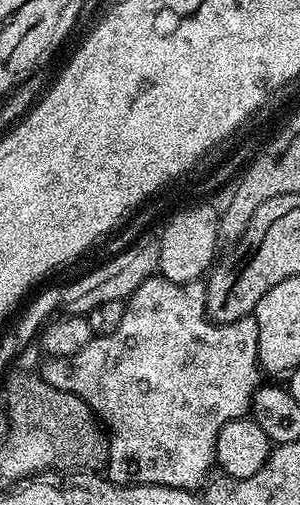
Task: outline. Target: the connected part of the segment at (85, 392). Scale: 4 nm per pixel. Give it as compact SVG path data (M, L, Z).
M159 274L142 282L142 286L138 286L138 290L134 290L134 294L128 297L124 308L125 313L122 314L122 320L113 333L105 336L93 335L91 342L82 346L82 350L78 350L78 354L45 359L44 369L39 369L38 374L47 384L54 386L54 390L62 390L82 398L82 402L86 402L88 407L96 413L101 425L106 429L108 438L106 475L109 480L116 484L165 484L171 488L199 489L209 475L207 472L213 471L214 468L218 430L222 430L222 426L226 422L239 420L249 415L252 396L262 383L256 321L252 316L244 316L241 320L235 320L229 324L217 324L202 315L202 284L200 280L189 284L175 284Z

